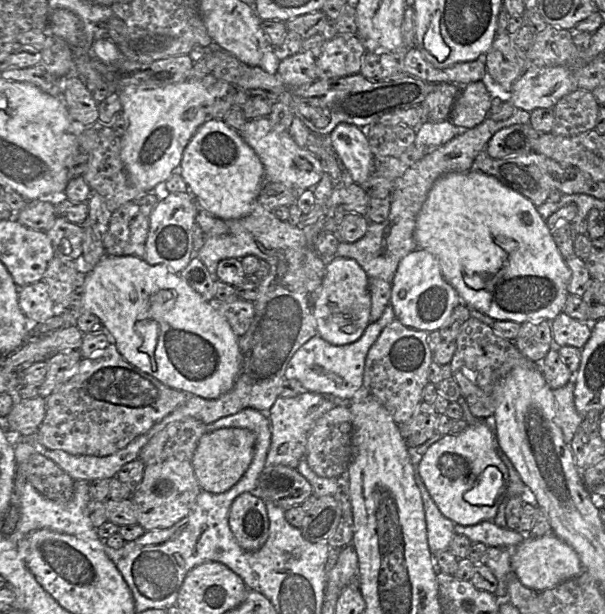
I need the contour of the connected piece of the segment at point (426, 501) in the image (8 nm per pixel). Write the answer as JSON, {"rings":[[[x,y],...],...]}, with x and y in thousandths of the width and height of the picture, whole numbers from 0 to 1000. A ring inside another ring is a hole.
{"rings":[[[693,754],[683,757],[686,782],[694,798],[702,831],[709,894],[714,906],[721,907],[729,897],[742,894],[744,883],[754,870],[750,863],[752,852],[734,842],[714,814],[691,769]]]}

